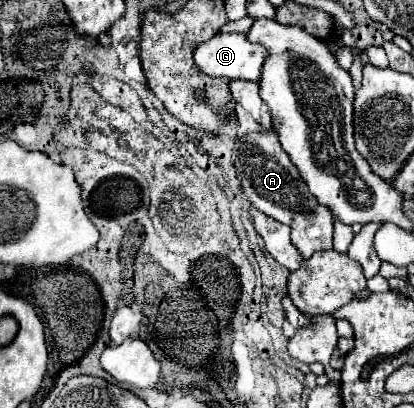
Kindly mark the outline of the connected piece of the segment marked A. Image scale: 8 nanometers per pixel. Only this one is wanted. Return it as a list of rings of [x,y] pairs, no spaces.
[[[276,132],[252,134],[242,140],[240,156],[236,162],[238,178],[242,182],[242,190],[250,204],[264,212],[266,216],[288,224],[292,228],[292,244],[302,252],[304,258],[310,258],[314,252],[332,250],[332,214],[328,208],[320,206],[316,198],[308,192],[302,182],[296,166],[290,162],[288,154],[282,150]]]

